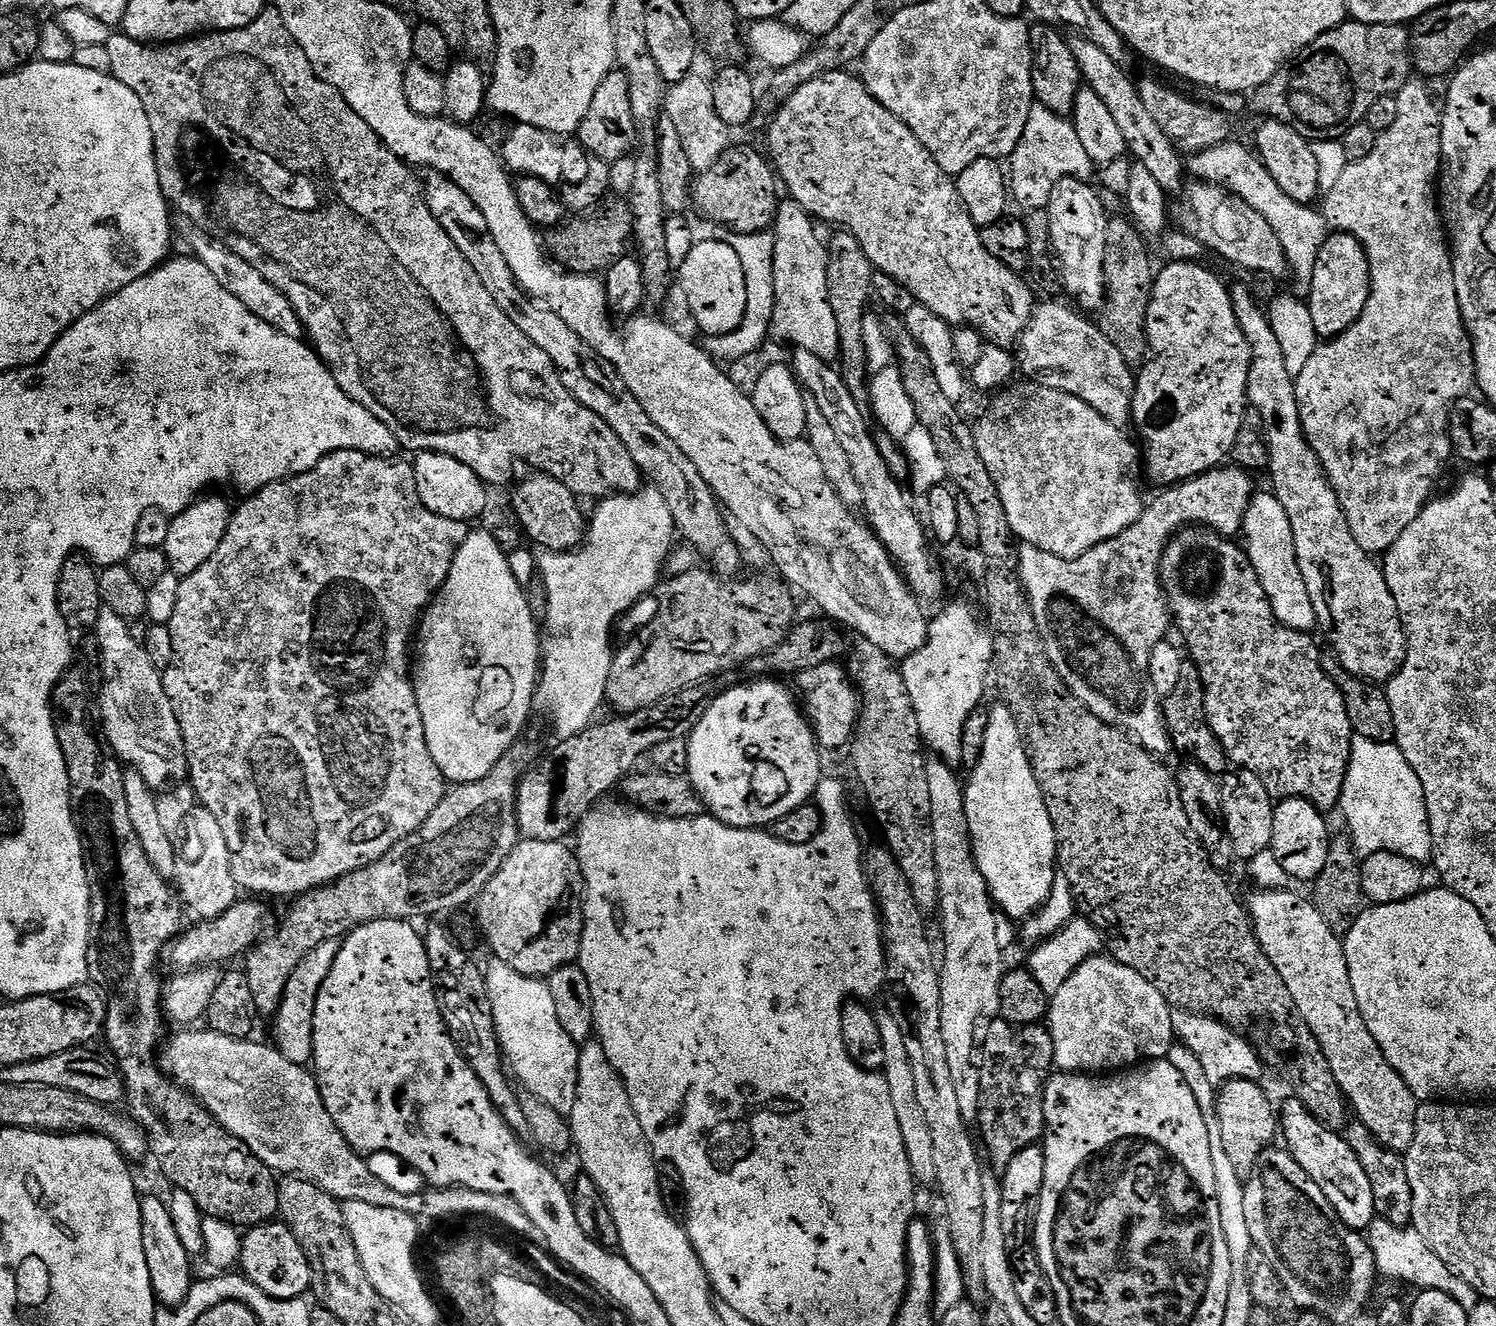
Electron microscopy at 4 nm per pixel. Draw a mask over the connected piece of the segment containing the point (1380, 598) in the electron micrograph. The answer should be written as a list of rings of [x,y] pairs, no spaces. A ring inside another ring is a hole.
[[[1310,445],[1306,448],[1268,448],[1267,475],[1272,475],[1270,491],[1282,502],[1286,514],[1290,518],[1290,526],[1294,534],[1296,561],[1300,564],[1302,574],[1313,578],[1320,571],[1332,579],[1332,593],[1328,596],[1328,616],[1332,619],[1332,648],[1335,659],[1343,668],[1359,680],[1369,682],[1387,682],[1400,673],[1404,659],[1408,657],[1408,643],[1404,627],[1398,614],[1398,606],[1394,602],[1394,594],[1390,594],[1390,586],[1386,586],[1383,567],[1376,564],[1371,555],[1358,546],[1354,534],[1350,530],[1350,522],[1346,522],[1346,514],[1336,497],[1336,491],[1328,483],[1324,467],[1320,465],[1318,454]]]

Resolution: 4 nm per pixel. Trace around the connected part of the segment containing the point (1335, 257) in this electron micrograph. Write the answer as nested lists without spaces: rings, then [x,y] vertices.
[[[1333,231],[1318,254],[1312,289],[1306,297],[1318,336],[1325,341],[1330,341],[1350,330],[1358,322],[1362,310],[1366,310],[1371,289],[1370,262],[1364,245],[1349,232]]]

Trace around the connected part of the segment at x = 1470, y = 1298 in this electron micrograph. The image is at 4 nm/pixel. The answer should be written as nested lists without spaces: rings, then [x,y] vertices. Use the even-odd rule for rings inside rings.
[[[1377,1218],[1366,1229],[1366,1239],[1376,1259],[1377,1273],[1383,1279],[1385,1276],[1388,1280],[1401,1280],[1404,1284],[1413,1284],[1416,1290],[1441,1291],[1456,1299],[1467,1310],[1475,1308],[1478,1303],[1475,1290],[1461,1276],[1455,1275],[1444,1265],[1442,1258],[1438,1258],[1438,1254],[1432,1252],[1430,1245],[1416,1233],[1416,1229],[1411,1226],[1399,1228],[1388,1220],[1391,1219]]]

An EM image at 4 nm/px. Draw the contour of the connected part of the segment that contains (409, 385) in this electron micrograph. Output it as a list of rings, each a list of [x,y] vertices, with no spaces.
[[[271,6],[265,7],[264,12],[258,14],[258,18],[254,18],[254,22],[250,22],[250,26],[245,28],[230,30],[229,32],[210,32],[163,46],[140,44],[138,41],[132,40],[123,34],[114,34],[109,38],[107,48],[110,54],[111,75],[115,76],[118,82],[122,82],[122,86],[130,86],[130,90],[134,90],[134,94],[138,94],[138,99],[142,102],[142,106],[146,106],[146,118],[150,118],[150,130],[154,138],[152,149],[156,152],[158,178],[164,191],[164,199],[168,201],[169,205],[175,211],[177,208],[189,220],[187,223],[191,227],[201,228],[212,239],[219,240],[234,254],[238,254],[238,258],[246,258],[246,262],[250,262],[250,266],[254,266],[254,270],[258,270],[258,274],[262,274],[262,278],[266,278],[266,282],[270,282],[279,292],[286,294],[286,298],[292,303],[294,310],[298,314],[300,323],[304,325],[311,347],[316,349],[317,356],[328,365],[328,369],[332,371],[332,377],[338,382],[338,386],[342,386],[344,393],[350,398],[354,398],[354,402],[358,402],[358,406],[366,406],[366,410],[370,410],[370,414],[374,414],[376,418],[381,420],[394,434],[397,445],[401,449],[409,448],[412,454],[437,452],[438,454],[446,454],[450,458],[458,458],[458,462],[462,462],[462,466],[470,466],[470,470],[474,470],[474,474],[478,474],[481,477],[486,472],[484,469],[485,464],[488,467],[490,477],[494,478],[497,485],[502,486],[502,434],[486,434],[486,432],[508,432],[508,424],[504,424],[504,420],[496,420],[496,416],[480,416],[480,392],[500,392],[500,388],[508,388],[508,360],[544,360],[547,356],[534,342],[530,342],[530,339],[526,338],[518,330],[518,327],[514,326],[510,318],[498,308],[498,303],[494,302],[489,291],[482,286],[482,281],[478,278],[478,274],[474,272],[474,267],[470,266],[470,262],[458,250],[458,246],[446,234],[446,230],[442,230],[438,218],[434,218],[434,214],[430,214],[430,206],[424,201],[424,189],[418,176],[414,174],[416,172],[384,145],[378,134],[351,109],[346,102],[346,98],[342,96],[338,89],[328,85],[322,78],[316,76],[314,66],[303,52],[302,46],[294,40],[294,36],[287,30],[282,20],[282,15],[280,15],[278,10]]]

